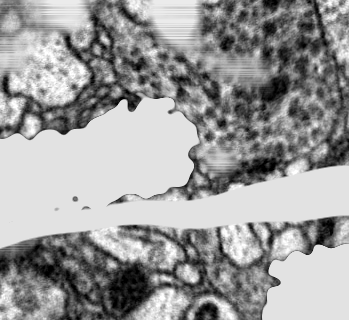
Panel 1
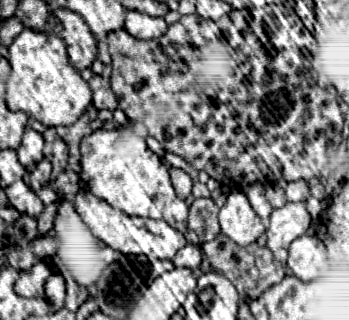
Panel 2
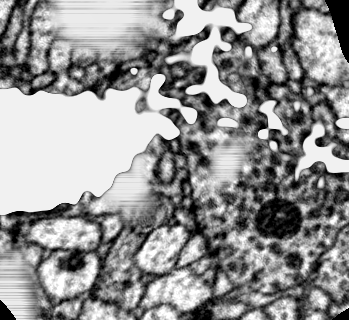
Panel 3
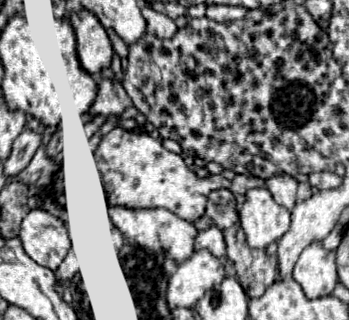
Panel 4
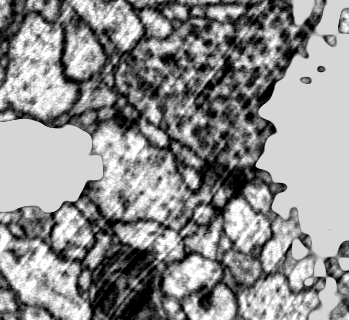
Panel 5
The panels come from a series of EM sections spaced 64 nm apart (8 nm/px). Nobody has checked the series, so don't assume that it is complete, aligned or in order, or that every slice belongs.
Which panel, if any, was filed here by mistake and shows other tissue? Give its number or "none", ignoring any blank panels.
none

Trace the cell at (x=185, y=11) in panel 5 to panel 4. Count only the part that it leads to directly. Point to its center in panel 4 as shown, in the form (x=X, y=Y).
(x=171, y=10)

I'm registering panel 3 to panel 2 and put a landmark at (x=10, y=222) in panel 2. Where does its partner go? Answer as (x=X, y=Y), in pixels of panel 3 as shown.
(x=32, y=55)

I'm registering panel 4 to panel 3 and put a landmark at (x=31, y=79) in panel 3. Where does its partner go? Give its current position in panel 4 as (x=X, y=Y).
(x=9, y=244)

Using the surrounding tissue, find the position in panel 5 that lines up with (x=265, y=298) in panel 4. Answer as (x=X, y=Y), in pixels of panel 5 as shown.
(x=257, y=295)

